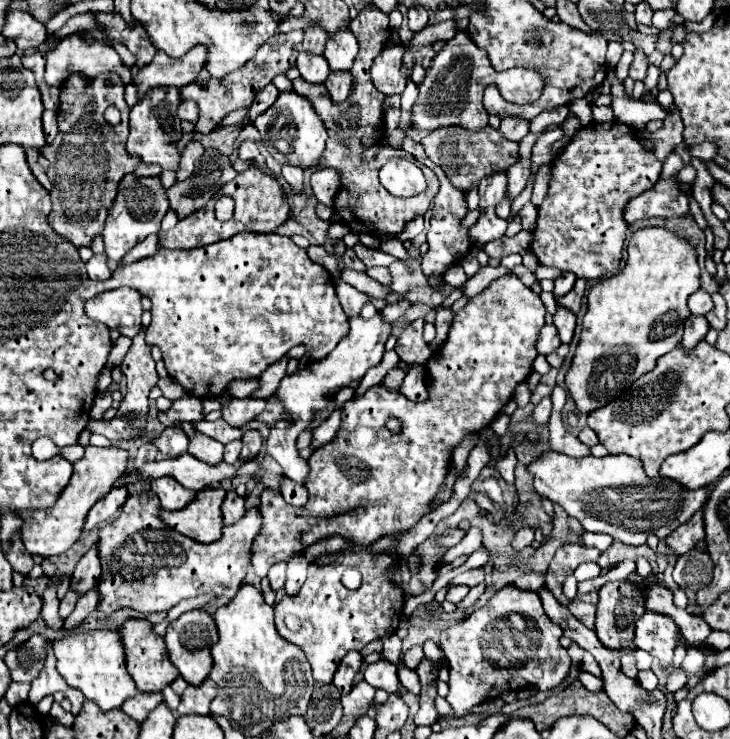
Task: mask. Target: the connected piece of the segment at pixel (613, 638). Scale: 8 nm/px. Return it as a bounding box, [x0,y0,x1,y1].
[596,581,644,649]

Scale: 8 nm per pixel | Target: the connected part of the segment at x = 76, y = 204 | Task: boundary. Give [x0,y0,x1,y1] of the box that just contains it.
[42,75,140,247]

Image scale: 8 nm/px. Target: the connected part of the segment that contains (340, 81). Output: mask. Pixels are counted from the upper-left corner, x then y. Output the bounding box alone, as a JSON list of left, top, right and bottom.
[324,73,352,103]

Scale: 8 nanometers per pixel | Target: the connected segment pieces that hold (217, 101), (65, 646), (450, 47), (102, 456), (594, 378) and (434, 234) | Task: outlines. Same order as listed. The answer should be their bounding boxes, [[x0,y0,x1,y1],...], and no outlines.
[[180,31,302,135],[54,631,138,711],[410,31,496,131],[20,447,128,557],[566,227,700,413],[402,137,470,277]]

